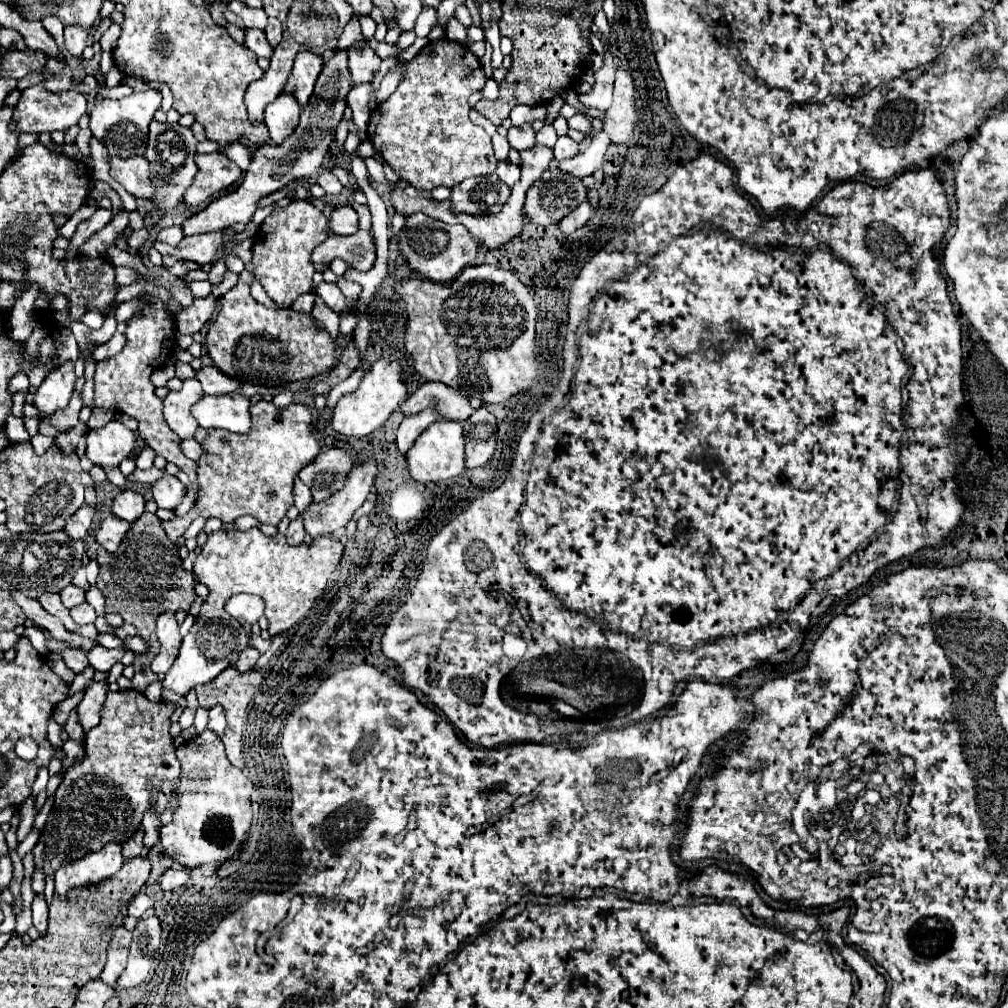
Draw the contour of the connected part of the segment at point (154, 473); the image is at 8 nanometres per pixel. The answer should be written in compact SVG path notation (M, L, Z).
M151 467L149 471L141 471L141 469L135 469L133 475L129 477L129 481L137 481L137 483L147 483L147 485L153 485L153 481L157 481L157 477L161 479L165 475L165 471L157 469L157 467Z

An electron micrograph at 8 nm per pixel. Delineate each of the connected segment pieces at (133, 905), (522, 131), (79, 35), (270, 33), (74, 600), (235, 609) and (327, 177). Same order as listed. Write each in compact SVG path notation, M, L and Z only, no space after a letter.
M139 891L139 893L129 901L129 905L127 905L127 913L139 919L139 917L143 917L143 913L145 913L149 907L153 907L151 897L145 895L143 891Z
M525 123L521 127L511 127L507 131L507 139L509 139L513 149L525 151L525 149L531 149L535 145L535 131L529 123Z
M69 25L65 27L65 47L73 57L79 57L85 49L87 31L81 25Z
M269 19L267 27L265 27L265 35L267 35L267 41L271 47L277 47L283 39L283 27L281 27L281 21L279 19Z
M67 585L65 589L61 589L61 601L63 601L63 605L67 609L71 609L71 607L75 607L75 605L85 601L85 591L75 587L75 585Z
M233 595L227 605L225 605L227 613L233 615L241 625L243 623L257 623L259 617L263 617L265 611L265 601L257 595Z
M323 173L323 175L317 179L317 183L325 189L327 195L339 195L339 193L343 191L341 181L339 181L333 173Z

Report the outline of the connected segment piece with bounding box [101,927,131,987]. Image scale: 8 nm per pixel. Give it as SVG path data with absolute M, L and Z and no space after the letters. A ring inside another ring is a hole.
M117 927L113 931L111 941L109 941L109 947L107 947L107 963L105 963L105 969L101 973L101 981L105 981L111 987L117 983L117 977L127 967L129 943L131 943L131 933L125 927Z

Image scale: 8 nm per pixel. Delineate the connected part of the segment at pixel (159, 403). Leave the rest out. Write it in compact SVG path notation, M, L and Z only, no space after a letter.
M143 295L143 311L133 315L127 321L127 345L121 353L111 359L99 361L95 371L95 399L93 407L103 407L111 411L121 411L139 421L139 435L147 441L147 445L169 463L175 463L181 471L189 475L189 485L197 483L197 463L187 459L181 451L181 439L169 429L163 419L163 399L155 395L155 385L151 383L151 373L159 363L165 363L177 347L175 341L175 323L173 313L151 295Z

